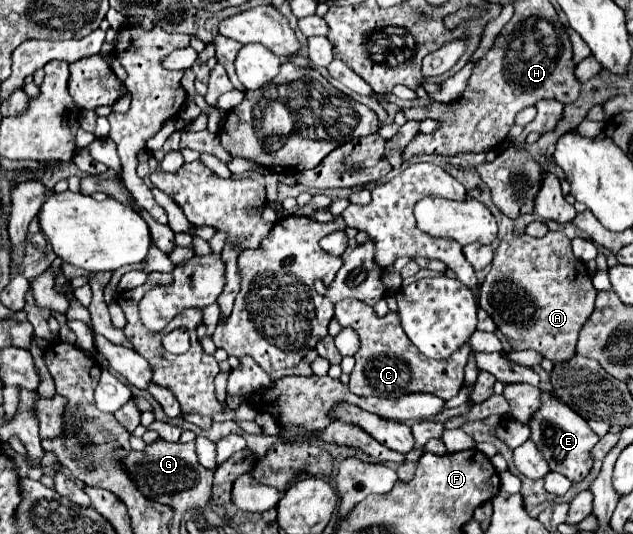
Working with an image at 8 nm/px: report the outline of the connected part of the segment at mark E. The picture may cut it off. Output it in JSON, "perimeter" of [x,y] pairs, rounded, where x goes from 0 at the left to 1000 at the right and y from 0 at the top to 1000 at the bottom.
{"perimeter":[[[858,736],[855,747],[858,747],[858,758],[836,792],[839,826],[861,852],[870,882],[880,882],[880,886],[893,890],[902,904],[915,904],[930,890],[930,882],[937,875],[934,841],[940,837],[946,818],[934,807],[934,800],[927,796],[927,788],[921,781],[915,781],[905,766],[899,766],[883,747],[870,743],[867,736]]]}

